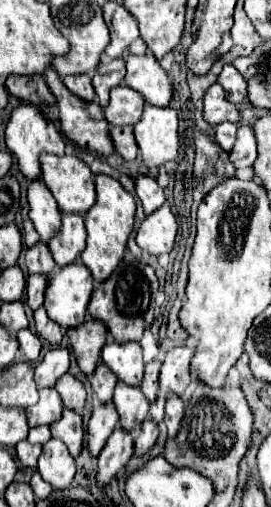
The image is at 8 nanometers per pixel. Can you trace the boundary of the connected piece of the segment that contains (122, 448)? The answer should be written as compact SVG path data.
M118 425L98 455L98 483L106 485L134 453L134 437Z

